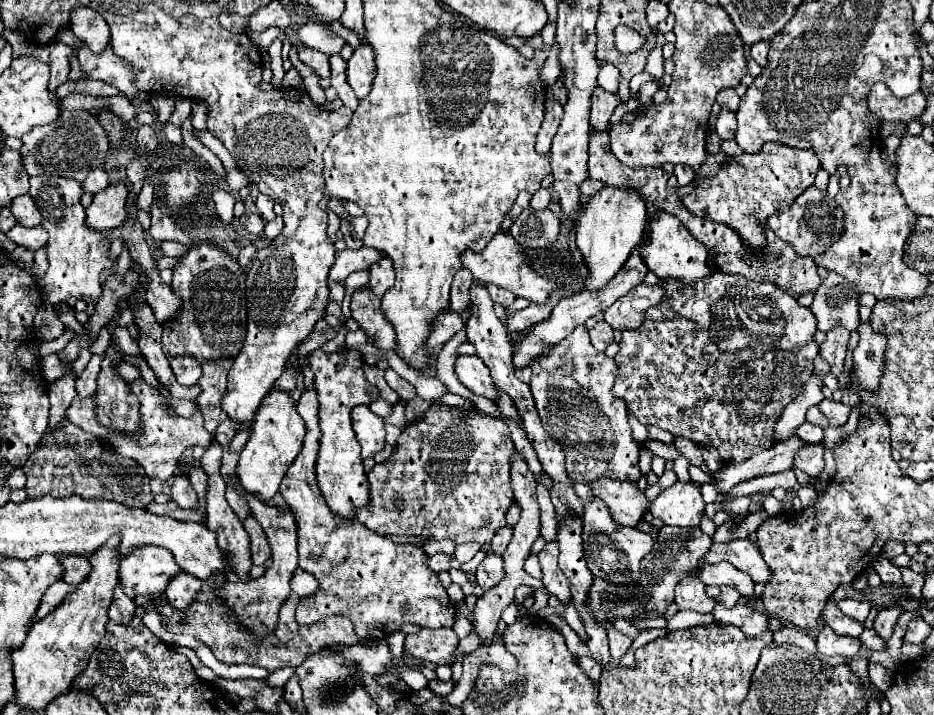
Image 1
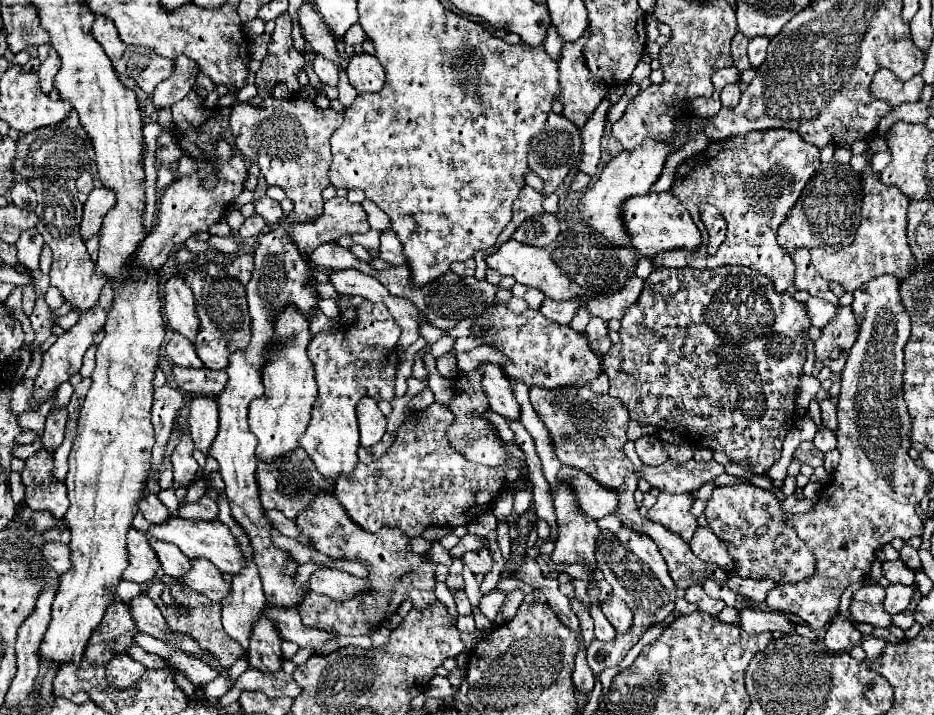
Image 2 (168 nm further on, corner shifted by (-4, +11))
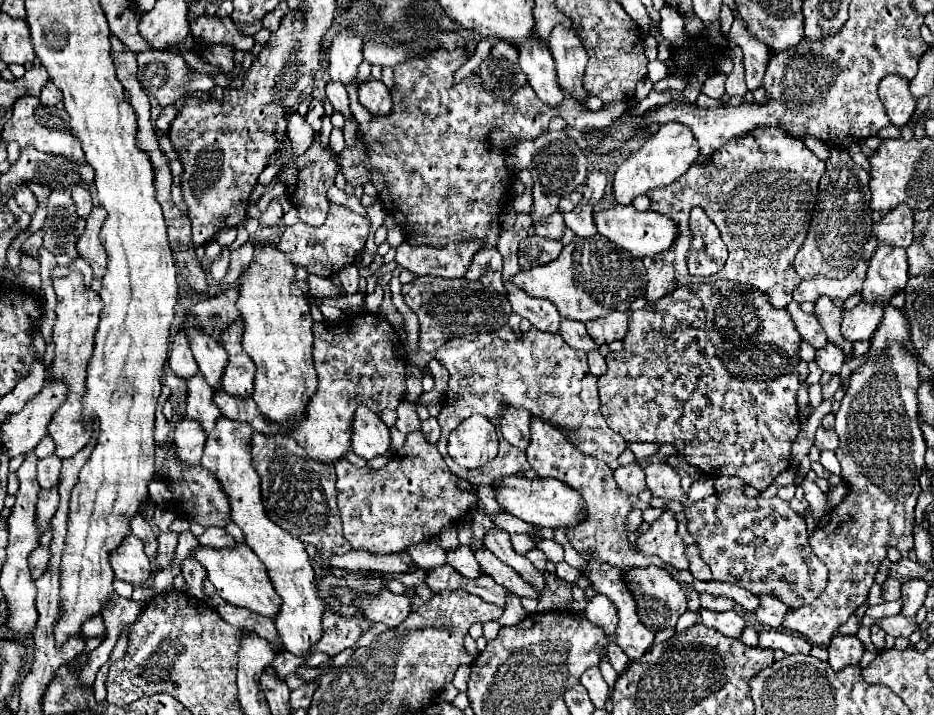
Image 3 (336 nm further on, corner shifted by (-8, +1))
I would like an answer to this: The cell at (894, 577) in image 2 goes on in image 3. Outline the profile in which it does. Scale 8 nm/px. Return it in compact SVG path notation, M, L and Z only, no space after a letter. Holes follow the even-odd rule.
M887 578L883 584L883 600L899 600L901 596L901 582L895 578Z

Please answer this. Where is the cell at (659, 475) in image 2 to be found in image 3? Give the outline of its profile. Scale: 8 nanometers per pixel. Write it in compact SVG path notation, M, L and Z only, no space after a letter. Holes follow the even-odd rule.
M631 462L627 466L621 466L615 470L615 482L621 490L625 490L627 494L639 494L645 490L645 478L643 478L643 470L639 468L637 462Z

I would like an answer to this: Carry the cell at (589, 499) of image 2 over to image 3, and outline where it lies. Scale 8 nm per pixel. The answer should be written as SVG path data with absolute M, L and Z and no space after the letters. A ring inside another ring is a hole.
M507 476L501 482L495 482L497 488L497 502L501 504L501 508L513 516L517 516L519 520L537 524L541 528L549 526L549 528L573 528L579 526L585 518L585 502L583 496L579 492L575 492L575 488L567 486L561 480L555 478L523 478L523 476Z

